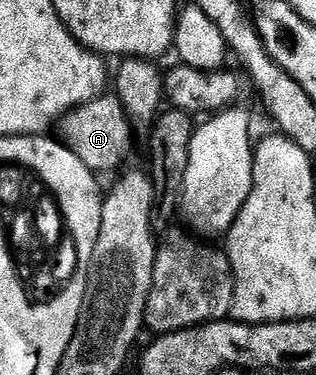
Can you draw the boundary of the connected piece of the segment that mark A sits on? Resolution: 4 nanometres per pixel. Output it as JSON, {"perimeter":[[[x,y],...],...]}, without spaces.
{"perimeter":[[[107,92],[102,97],[86,102],[70,111],[65,118],[61,119],[62,126],[61,141],[95,175],[110,174],[113,170],[121,171],[126,161],[130,158],[130,153],[134,150],[134,134],[136,127],[131,122],[124,104],[118,99],[117,93]]]}

